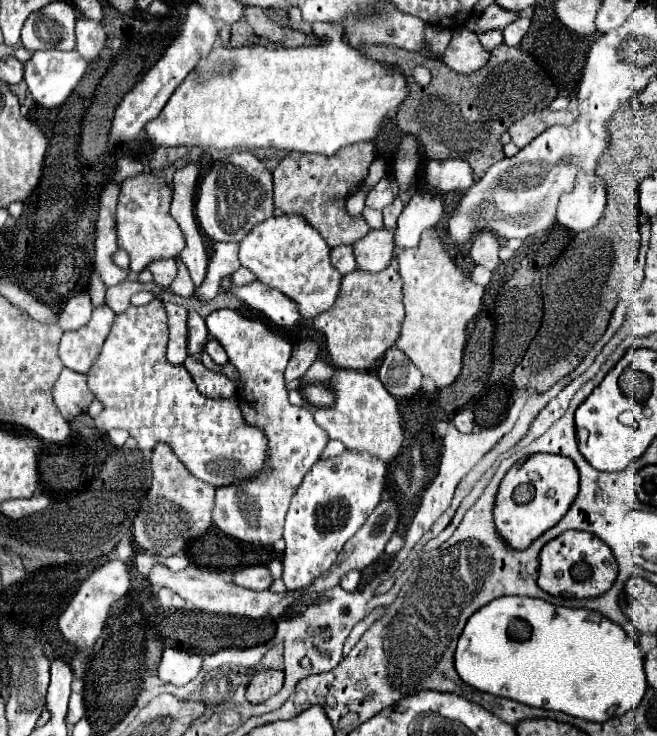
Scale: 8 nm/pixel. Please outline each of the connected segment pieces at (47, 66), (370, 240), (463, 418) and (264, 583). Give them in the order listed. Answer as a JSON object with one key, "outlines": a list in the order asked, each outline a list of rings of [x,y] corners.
{"outlines":[[[[44,50],[44,52],[34,52],[32,60],[26,62],[26,74],[24,80],[28,84],[28,90],[32,94],[32,98],[36,100],[36,104],[40,104],[42,108],[58,108],[76,88],[76,84],[80,82],[80,78],[86,72],[86,60],[76,52],[62,52],[62,50]]],[[[378,228],[370,230],[364,238],[354,244],[354,256],[360,270],[366,272],[380,272],[390,266],[394,258],[394,236],[392,230]]],[[[462,410],[462,412],[458,412],[456,414],[456,418],[454,418],[454,424],[456,424],[456,428],[460,430],[460,432],[472,432],[474,428],[476,428],[476,422],[474,422],[474,412],[472,410]]],[[[248,566],[236,572],[234,582],[238,586],[252,588],[252,590],[268,590],[272,584],[272,576],[266,566]]]]}

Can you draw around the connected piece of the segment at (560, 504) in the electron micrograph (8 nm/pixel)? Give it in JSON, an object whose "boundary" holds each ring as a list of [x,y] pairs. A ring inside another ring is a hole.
{"boundary":[[[532,454],[516,462],[500,482],[492,510],[496,534],[512,550],[524,550],[528,548],[528,544],[532,544],[532,540],[536,540],[538,536],[542,536],[546,530],[550,530],[554,524],[560,522],[560,518],[568,512],[570,504],[574,502],[576,494],[578,494],[578,470],[570,458],[556,454]],[[520,484],[534,486],[534,496],[518,498],[516,488]]]}

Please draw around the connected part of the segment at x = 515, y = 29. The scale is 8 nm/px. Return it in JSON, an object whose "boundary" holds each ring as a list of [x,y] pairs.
{"boundary":[[[520,16],[520,20],[508,24],[508,26],[502,30],[502,34],[504,34],[504,44],[508,44],[508,46],[518,46],[520,40],[522,40],[522,36],[528,32],[528,28],[530,28],[530,18],[528,18],[528,16]]]}

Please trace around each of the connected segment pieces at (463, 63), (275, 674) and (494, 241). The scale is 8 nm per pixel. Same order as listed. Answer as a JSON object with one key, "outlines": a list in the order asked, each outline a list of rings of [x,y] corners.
{"outlines":[[[[460,28],[454,30],[452,42],[446,48],[442,60],[454,72],[476,72],[490,60],[490,52],[482,48],[476,32],[472,34],[468,28]]],[[[260,670],[252,676],[248,690],[246,690],[246,698],[252,704],[264,702],[270,696],[274,696],[284,684],[284,672],[282,670]]],[[[478,232],[472,238],[472,246],[470,246],[470,258],[480,264],[486,266],[490,270],[494,270],[498,266],[498,250],[500,250],[500,240],[492,234],[492,232]]]]}

